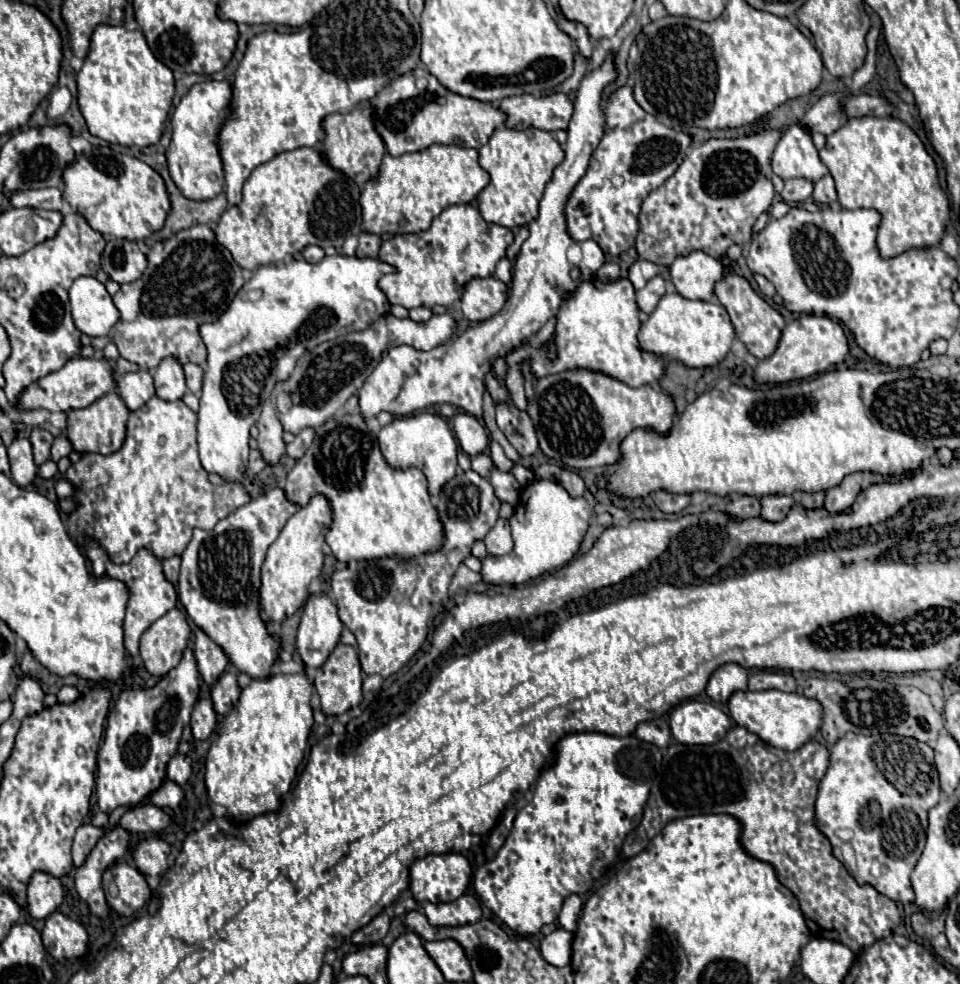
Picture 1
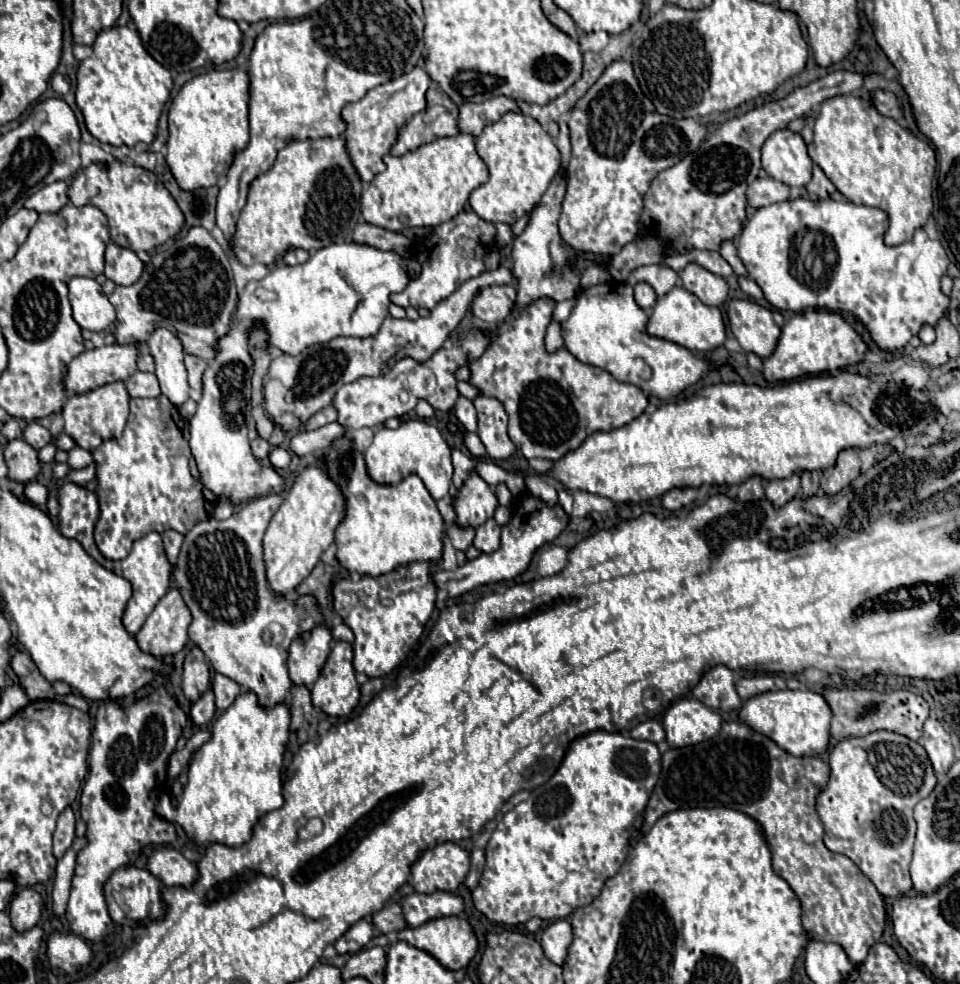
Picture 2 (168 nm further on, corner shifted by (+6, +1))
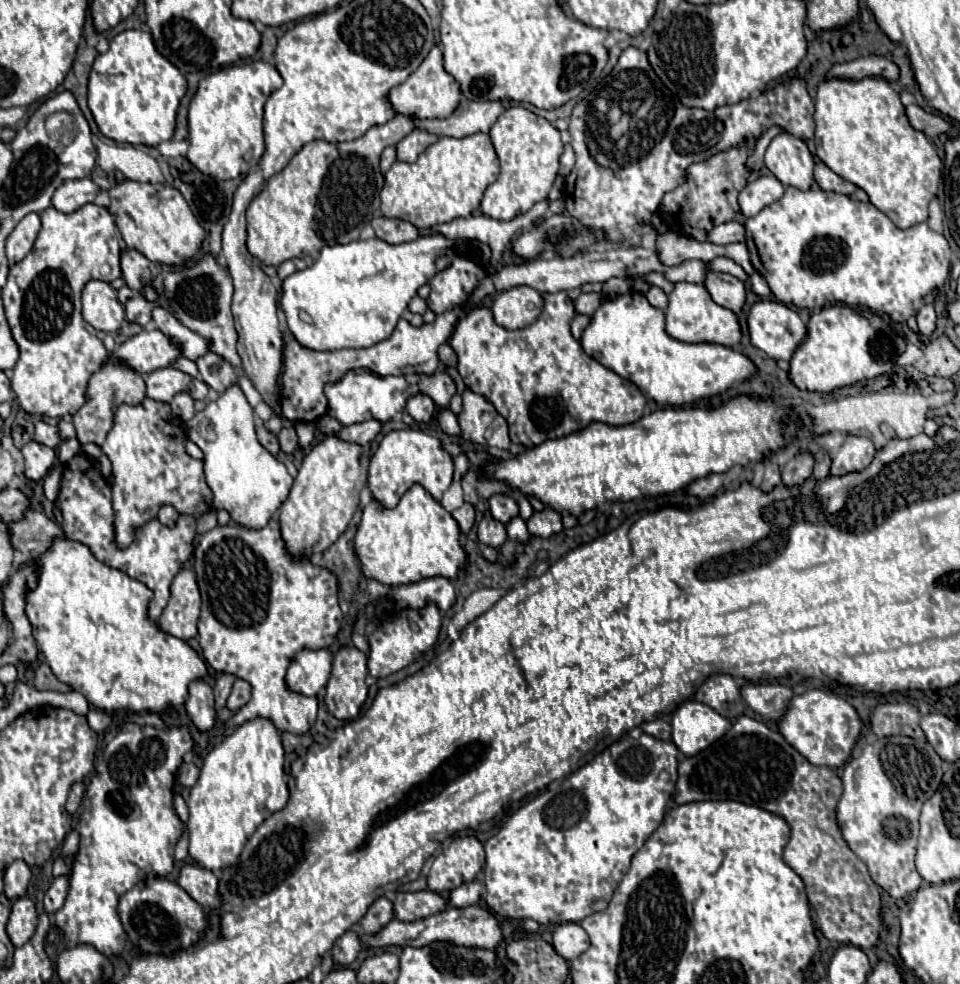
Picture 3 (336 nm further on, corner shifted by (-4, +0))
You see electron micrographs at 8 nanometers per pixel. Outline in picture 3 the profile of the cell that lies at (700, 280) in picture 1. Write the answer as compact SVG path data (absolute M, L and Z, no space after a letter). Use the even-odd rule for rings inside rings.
M707 272L705 288L711 294L713 302L733 312L739 312L745 304L745 284L731 274L723 272Z

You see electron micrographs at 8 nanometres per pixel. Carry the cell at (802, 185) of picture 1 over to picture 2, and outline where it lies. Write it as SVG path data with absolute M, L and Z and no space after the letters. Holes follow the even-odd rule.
M765 177L765 179L755 179L747 187L745 195L747 195L749 207L759 209L759 207L767 207L771 203L779 203L779 201L789 199L789 193L791 193L791 189L785 183Z

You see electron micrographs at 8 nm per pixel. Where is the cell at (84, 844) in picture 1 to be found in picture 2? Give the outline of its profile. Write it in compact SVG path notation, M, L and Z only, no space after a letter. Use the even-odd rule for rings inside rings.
M67 807L57 819L57 829L53 833L53 855L61 859L63 853L71 847L73 839L75 839L75 815L71 807Z

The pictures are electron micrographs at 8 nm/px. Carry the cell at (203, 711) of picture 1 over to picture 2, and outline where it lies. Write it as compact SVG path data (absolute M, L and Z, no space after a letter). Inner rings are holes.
M209 689L197 703L191 705L191 719L197 725L207 725L215 715L215 697L213 691Z

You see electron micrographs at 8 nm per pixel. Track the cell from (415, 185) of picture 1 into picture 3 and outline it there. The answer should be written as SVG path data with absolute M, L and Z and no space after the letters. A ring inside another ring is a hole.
M487 134L467 138L439 138L417 162L395 162L385 174L381 192L381 214L385 218L407 220L415 228L431 228L435 224L465 218L479 208L483 192L499 176L499 158Z

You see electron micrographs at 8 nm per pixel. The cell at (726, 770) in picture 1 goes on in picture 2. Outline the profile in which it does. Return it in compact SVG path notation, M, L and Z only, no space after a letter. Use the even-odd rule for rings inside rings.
M725 721L713 739L693 747L669 749L663 753L663 771L647 803L643 829L647 831L661 815L669 811L689 807L729 807L751 815L761 825L771 847L775 873L789 883L801 901L801 921L809 939L841 945L847 957L859 965L867 957L869 943L873 945L881 939L885 929L885 905L881 893L875 889L869 877L849 857L829 851L823 843L823 825L815 811L815 799L821 793L821 787L827 785L827 779L829 767L821 757L795 757L773 743L769 737L753 731L749 725L739 721Z

